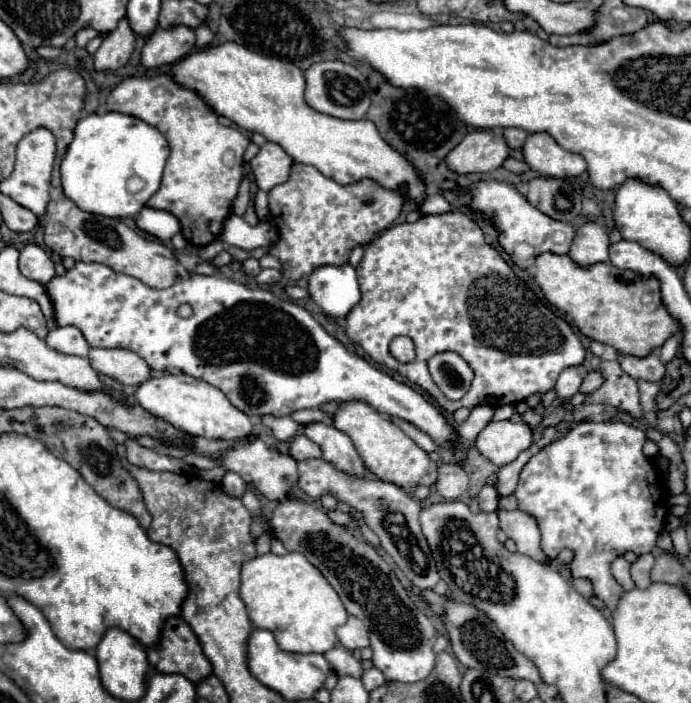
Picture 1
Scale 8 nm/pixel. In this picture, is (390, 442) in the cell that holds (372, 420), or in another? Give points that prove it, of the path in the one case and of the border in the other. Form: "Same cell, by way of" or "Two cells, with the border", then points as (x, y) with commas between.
Same cell, by way of (380, 433)

